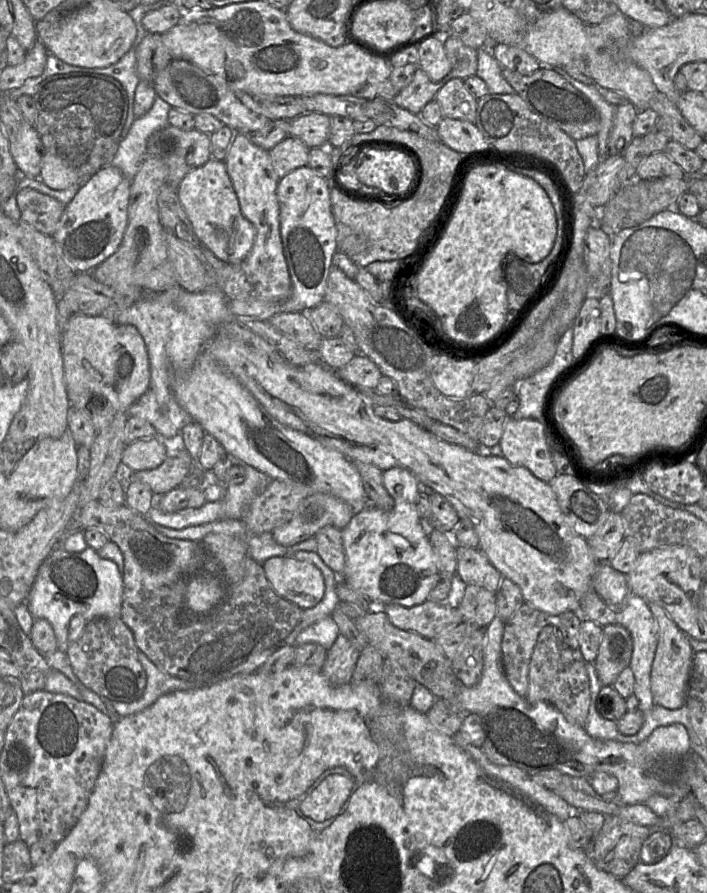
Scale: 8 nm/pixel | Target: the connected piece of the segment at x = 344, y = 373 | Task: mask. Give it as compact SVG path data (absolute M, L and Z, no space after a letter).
M356 353L345 366L336 371L337 375L361 391L376 391L381 377L379 367L367 356Z

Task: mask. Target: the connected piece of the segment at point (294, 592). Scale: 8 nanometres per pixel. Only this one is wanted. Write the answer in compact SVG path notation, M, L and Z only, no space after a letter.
M282 556L269 558L262 566L274 591L302 609L312 608L323 599L324 577L312 563Z

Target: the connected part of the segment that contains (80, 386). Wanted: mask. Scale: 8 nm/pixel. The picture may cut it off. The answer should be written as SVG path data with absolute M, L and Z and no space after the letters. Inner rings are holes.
M73 315L63 331L62 354L67 391L100 394L110 402L115 413L127 413L149 388L147 347L133 326L117 324L107 316Z

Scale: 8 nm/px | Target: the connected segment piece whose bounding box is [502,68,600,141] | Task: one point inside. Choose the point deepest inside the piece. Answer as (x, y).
(548, 94)

